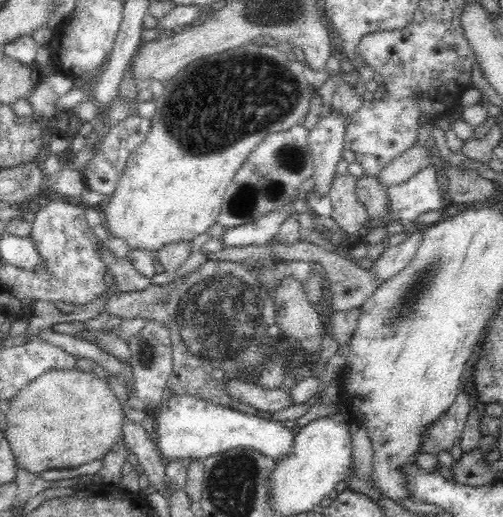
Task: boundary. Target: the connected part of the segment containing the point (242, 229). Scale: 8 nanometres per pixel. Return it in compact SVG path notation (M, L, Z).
M289 206L273 210L255 221L239 225L239 227L227 228L220 241L224 246L249 247L249 245L265 245L273 237L277 237L283 220L293 215L294 209Z

